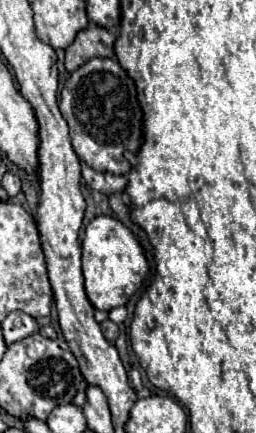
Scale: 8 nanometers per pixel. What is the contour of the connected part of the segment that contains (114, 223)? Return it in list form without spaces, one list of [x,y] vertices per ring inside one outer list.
[[[95,216],[95,220],[91,220],[85,228],[85,240],[81,248],[87,298],[97,310],[109,312],[117,306],[127,304],[127,300],[135,294],[135,290],[143,284],[143,280],[149,274],[149,262],[137,236],[121,220],[113,216]]]

